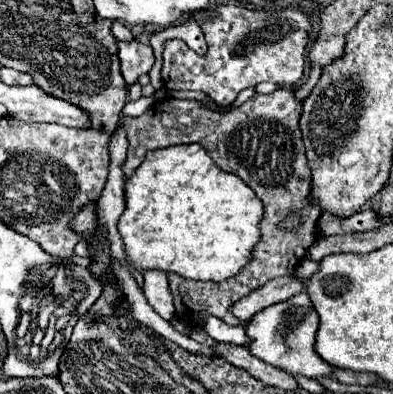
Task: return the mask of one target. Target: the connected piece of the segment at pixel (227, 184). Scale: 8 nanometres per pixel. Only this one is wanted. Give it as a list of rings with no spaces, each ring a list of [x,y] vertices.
[[[198,144],[170,146],[148,152],[146,160],[136,168],[126,184],[126,210],[120,216],[118,230],[124,240],[126,262],[112,258],[110,270],[118,280],[130,314],[172,340],[192,354],[212,356],[212,350],[188,336],[178,333],[168,320],[158,316],[148,304],[144,293],[134,284],[134,272],[146,272],[152,268],[164,272],[176,272],[190,280],[228,280],[236,276],[254,254],[260,242],[260,222],[264,218],[264,204],[240,176],[224,172]]]

